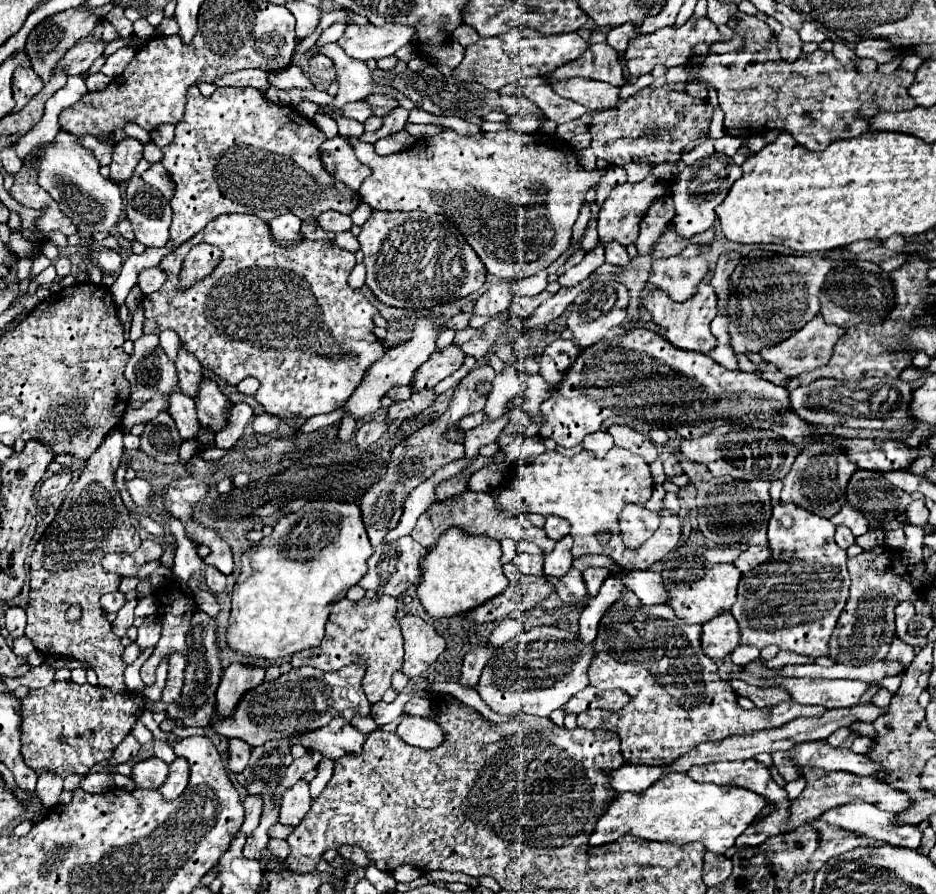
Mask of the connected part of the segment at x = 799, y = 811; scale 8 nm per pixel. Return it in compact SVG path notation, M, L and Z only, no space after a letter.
M814 768L803 770L803 776L807 780L807 786L803 790L800 797L791 801L789 830L807 824L813 818L819 818L823 812L831 810L833 806L841 806L845 802L849 802L849 798L859 798L865 800L873 806L881 806L881 810L893 812L893 814L901 814L907 808L911 808L911 798L901 792L891 788L889 784L881 784L873 778L855 778L855 774L841 774L841 772L825 772L825 770Z

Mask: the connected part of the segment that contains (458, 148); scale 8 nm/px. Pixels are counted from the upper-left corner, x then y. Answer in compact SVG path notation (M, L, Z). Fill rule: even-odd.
M447 128L441 134L421 138L413 148L391 156L377 156L371 144L363 144L357 138L347 140L353 142L357 158L373 170L373 174L359 188L359 196L365 204L373 210L421 210L445 216L477 252L487 272L501 280L529 278L533 272L553 264L567 250L583 196L603 176L603 170L585 172L577 162L575 150L551 134L521 136L511 130L503 130L459 136L455 130Z

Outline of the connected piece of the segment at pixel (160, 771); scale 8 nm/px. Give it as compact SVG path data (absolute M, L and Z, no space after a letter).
M149 758L133 766L133 780L137 788L159 788L169 776L169 766L159 758Z

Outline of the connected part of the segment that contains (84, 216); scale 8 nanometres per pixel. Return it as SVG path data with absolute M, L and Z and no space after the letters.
M61 130L49 146L45 144L41 150L37 150L37 158L35 152L29 152L23 162L33 162L37 184L49 192L49 196L59 204L59 210L73 220L79 232L103 232L117 224L123 210L121 190L117 184L99 174L97 158L91 154L91 150L83 148L73 134Z

